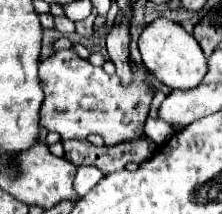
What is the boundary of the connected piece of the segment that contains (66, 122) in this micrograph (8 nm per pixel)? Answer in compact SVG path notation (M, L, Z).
M68 48L58 50L52 58L40 62L40 82L46 96L40 108L40 126L50 132L60 132L62 140L98 134L104 138L106 146L114 146L118 142L144 138L144 122L154 96L154 84L144 66L134 62L134 80L130 86L122 86L120 78L92 66Z

